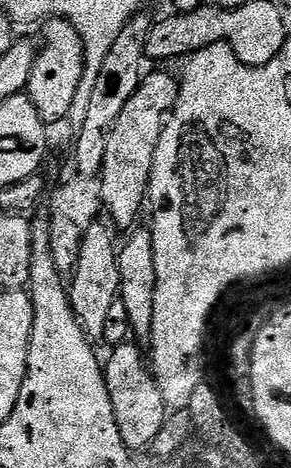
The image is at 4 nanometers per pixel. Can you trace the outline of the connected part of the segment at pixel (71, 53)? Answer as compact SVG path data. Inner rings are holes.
M52 18L42 24L43 43L39 47L39 56L33 65L33 73L29 73L29 85L25 94L36 106L37 113L47 125L52 123L62 124L67 118L69 109L72 108L73 96L76 94L77 85L80 84L83 67L85 65L85 49L82 39L78 36L77 29L67 19Z

